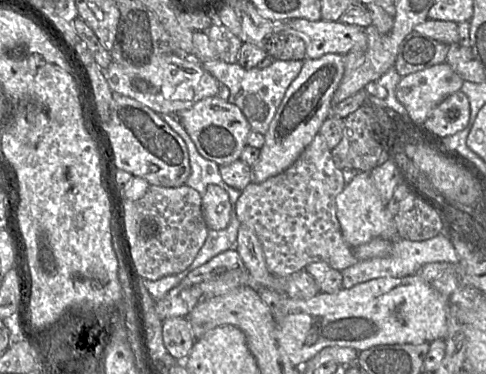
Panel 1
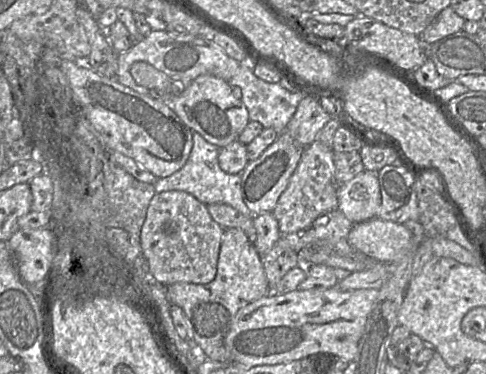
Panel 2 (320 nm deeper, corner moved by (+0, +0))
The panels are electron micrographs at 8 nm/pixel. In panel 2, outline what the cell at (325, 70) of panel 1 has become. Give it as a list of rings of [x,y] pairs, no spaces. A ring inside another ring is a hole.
[[[279,133],[278,138],[255,160],[249,161],[241,172],[242,198],[253,215],[272,212],[280,195],[286,190],[289,179],[298,166],[304,147],[299,145],[288,133]]]

